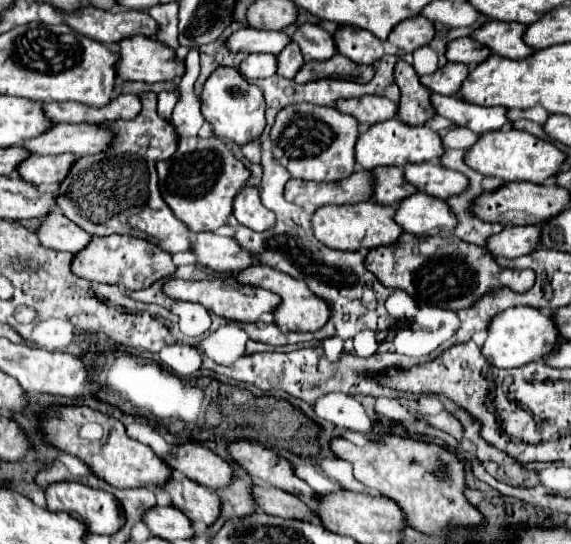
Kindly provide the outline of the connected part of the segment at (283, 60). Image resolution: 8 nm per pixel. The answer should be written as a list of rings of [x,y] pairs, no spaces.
[[[292,41],[280,55],[278,55],[278,75],[286,77],[286,79],[294,79],[296,71],[300,71],[300,67],[304,65],[304,55],[300,51],[300,47],[296,47],[296,43]]]

